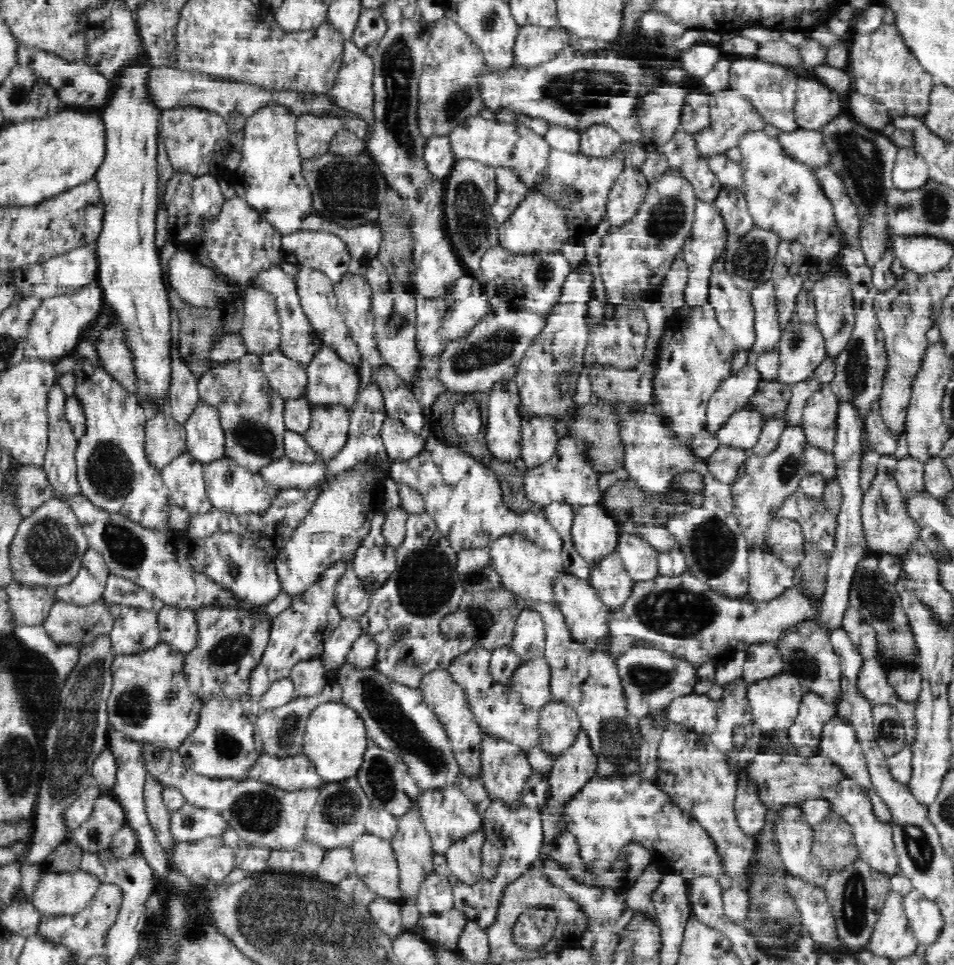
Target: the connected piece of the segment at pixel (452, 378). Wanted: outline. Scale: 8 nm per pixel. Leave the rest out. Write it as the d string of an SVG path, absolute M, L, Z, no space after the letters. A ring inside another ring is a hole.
M503 296L490 298L490 314L482 317L477 326L456 342L443 348L437 364L438 382L448 392L489 391L494 383L514 380L528 348L542 333L546 316L538 316L522 308L516 308Z

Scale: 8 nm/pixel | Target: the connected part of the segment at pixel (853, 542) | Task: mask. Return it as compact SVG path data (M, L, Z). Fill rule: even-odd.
M838 402L839 416L836 424L836 448L833 455L837 466L837 481L841 486L842 504L837 516L836 536L834 536L834 548L827 559L827 576L823 594L822 618L818 620L821 630L838 628L844 613L848 609L850 600L850 584L854 580L858 564L869 558L872 554L864 537L861 524L861 502L864 496L860 484L861 448L860 439L863 436L863 424L857 417L855 408L849 402Z

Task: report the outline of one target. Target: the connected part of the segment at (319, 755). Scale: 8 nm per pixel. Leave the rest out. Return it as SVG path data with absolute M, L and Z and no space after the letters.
M324 701L320 703L308 718L304 734L303 754L305 754L321 780L325 783L337 783L357 776L364 754L368 748L369 736L356 709L350 708L341 701Z

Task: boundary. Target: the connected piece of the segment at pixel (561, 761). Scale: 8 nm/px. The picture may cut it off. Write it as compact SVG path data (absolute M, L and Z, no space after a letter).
M580 728L577 732L577 738L572 743L570 748L567 748L560 756L553 758L553 767L550 772L550 780L552 783L552 799L548 802L548 808L541 811L544 820L544 846L540 850L539 860L542 860L548 854L549 842L562 830L566 829L565 824L560 821L561 809L564 808L564 803L592 778L596 774L598 768L598 757L594 749L592 749L592 743L590 743L590 737L588 732Z

